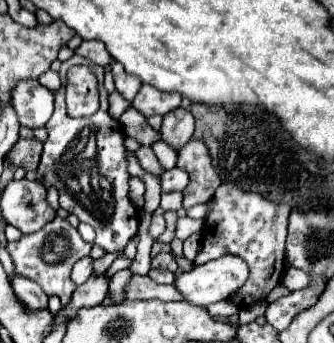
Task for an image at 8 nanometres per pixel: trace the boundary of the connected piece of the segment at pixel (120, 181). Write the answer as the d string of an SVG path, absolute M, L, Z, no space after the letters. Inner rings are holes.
M72 55L62 63L58 75L66 77L66 71L76 65L88 65L100 81L100 99L102 105L92 117L72 119L64 109L64 97L60 91L54 91L54 115L44 125L48 139L44 141L44 151L36 177L40 183L60 191L60 207L68 213L74 213L82 223L88 223L96 231L96 245L114 253L124 251L126 243L138 233L138 211L128 199L128 161L124 149L122 125L108 115L108 93L104 89L104 67L94 65L92 61ZM130 215L132 215L132 233L130 233Z

